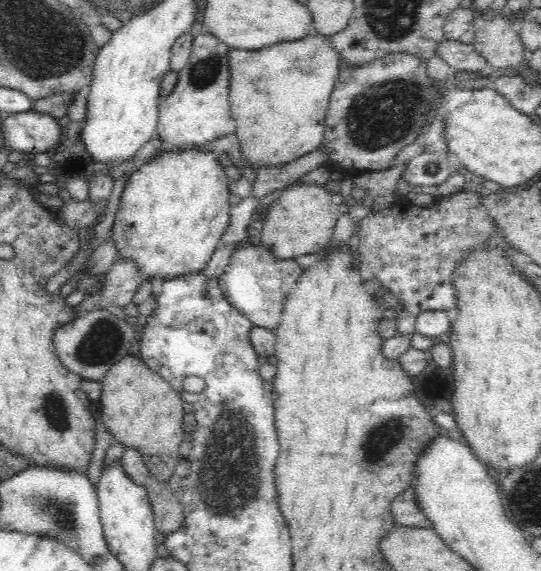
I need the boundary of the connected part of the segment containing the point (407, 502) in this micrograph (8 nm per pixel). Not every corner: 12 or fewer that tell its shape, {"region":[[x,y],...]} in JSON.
{"region":[[413,486],[390,504],[396,524],[430,528],[415,504]]}

